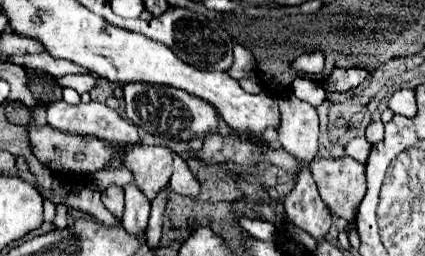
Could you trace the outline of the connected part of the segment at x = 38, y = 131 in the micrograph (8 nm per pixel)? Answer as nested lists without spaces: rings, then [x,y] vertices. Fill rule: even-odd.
[[[30,125],[28,139],[34,157],[60,175],[94,175],[96,171],[106,169],[114,159],[114,147],[110,143],[104,143],[104,139],[96,139],[94,135],[84,137],[70,131],[56,131],[52,125]]]

